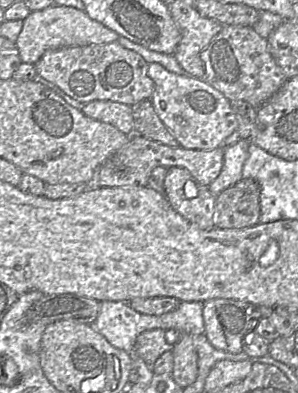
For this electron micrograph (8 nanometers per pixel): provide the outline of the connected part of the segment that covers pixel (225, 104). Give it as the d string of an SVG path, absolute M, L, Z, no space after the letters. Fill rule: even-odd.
M157 63L148 64L147 73L154 83L150 101L160 120L180 147L193 150L213 150L238 128L231 101L204 79L177 75Z

